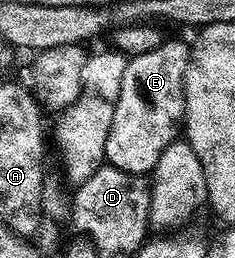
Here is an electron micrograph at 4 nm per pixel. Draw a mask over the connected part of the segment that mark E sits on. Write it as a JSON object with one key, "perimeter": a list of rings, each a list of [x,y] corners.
{"perimeter":[[[163,40],[159,48],[128,59],[121,91],[113,102],[111,132],[105,145],[105,162],[123,172],[142,176],[155,168],[171,143],[178,141],[185,121],[185,69],[190,43]]]}

